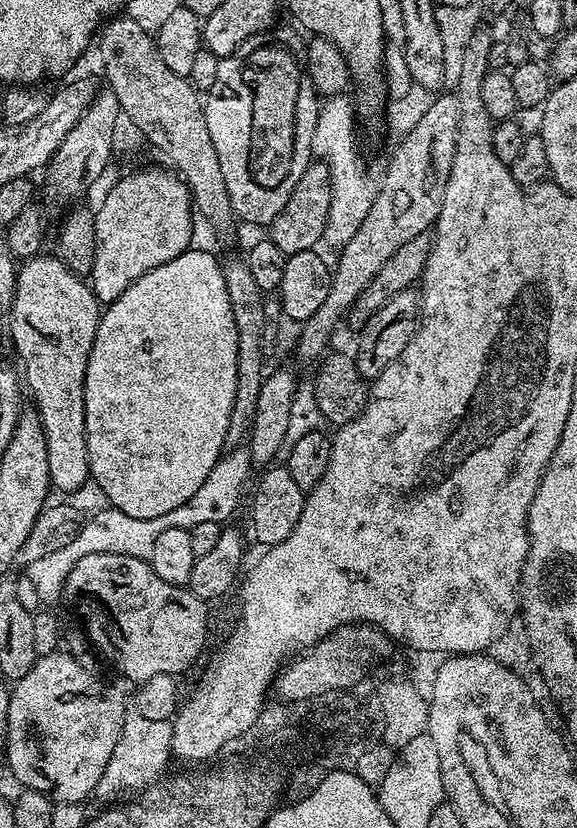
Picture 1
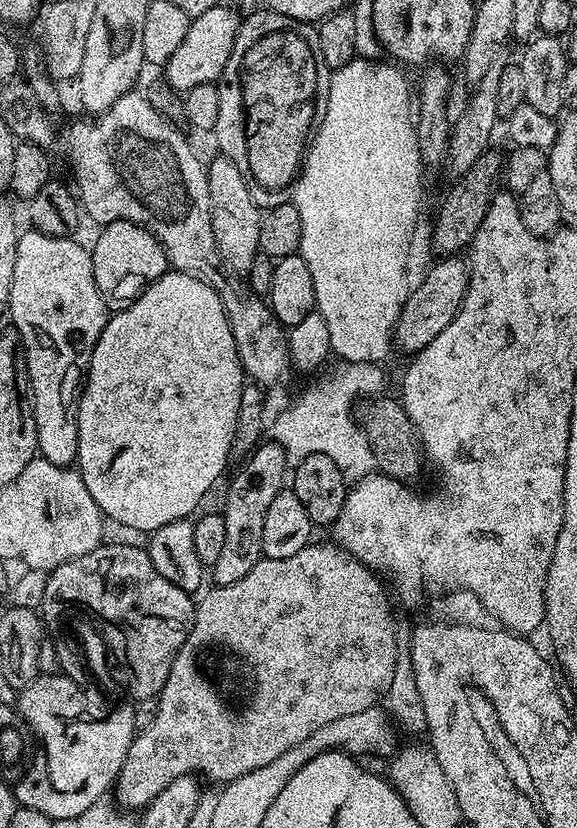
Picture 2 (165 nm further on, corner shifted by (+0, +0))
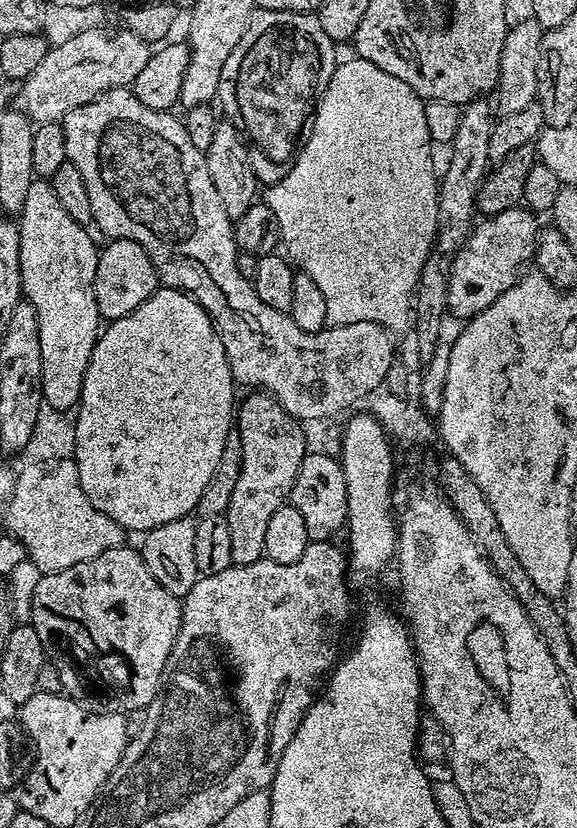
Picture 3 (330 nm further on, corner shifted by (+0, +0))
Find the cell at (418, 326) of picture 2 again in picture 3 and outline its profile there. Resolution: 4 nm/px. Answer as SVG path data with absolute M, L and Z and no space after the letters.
M517 206L481 219L473 227L471 234L455 251L449 270L447 311L452 316L454 314L460 319L460 322L467 322L482 310L486 310L486 306L490 306L499 296L506 294L506 290L510 290L510 286L516 284L525 271L524 264L531 265L536 254L538 223L536 224L535 219L537 220L537 217L527 207Z

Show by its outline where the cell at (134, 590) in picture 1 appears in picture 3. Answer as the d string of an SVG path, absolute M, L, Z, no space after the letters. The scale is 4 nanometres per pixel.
M121 546L114 550L106 550L106 554L98 554L98 558L90 558L90 562L78 562L78 566L66 566L66 570L45 572L41 575L38 586L34 586L32 602L45 604L47 608L56 608L63 616L73 616L76 620L84 620L88 624L88 632L96 636L103 648L120 648L128 660L132 660L132 668L136 668L136 680L132 680L136 696L142 698L145 706L152 703L158 694L162 674L166 662L170 658L170 650L178 638L180 629L181 601L170 594L146 570L146 562L135 547Z

